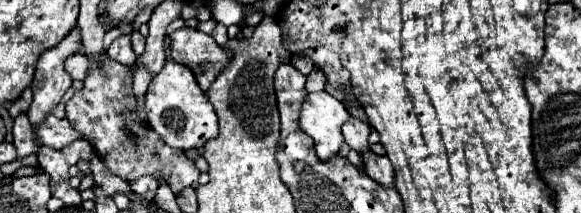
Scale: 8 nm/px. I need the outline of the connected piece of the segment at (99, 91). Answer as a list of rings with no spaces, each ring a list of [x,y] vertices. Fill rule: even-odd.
[[[110,56],[88,58],[88,64],[84,88],[68,100],[66,116],[74,130],[96,148],[104,166],[130,184],[142,176],[154,176],[158,182],[166,182],[172,192],[194,186],[200,176],[194,162],[188,160],[182,150],[164,144],[140,118],[140,106],[132,92],[132,68],[114,62]]]

